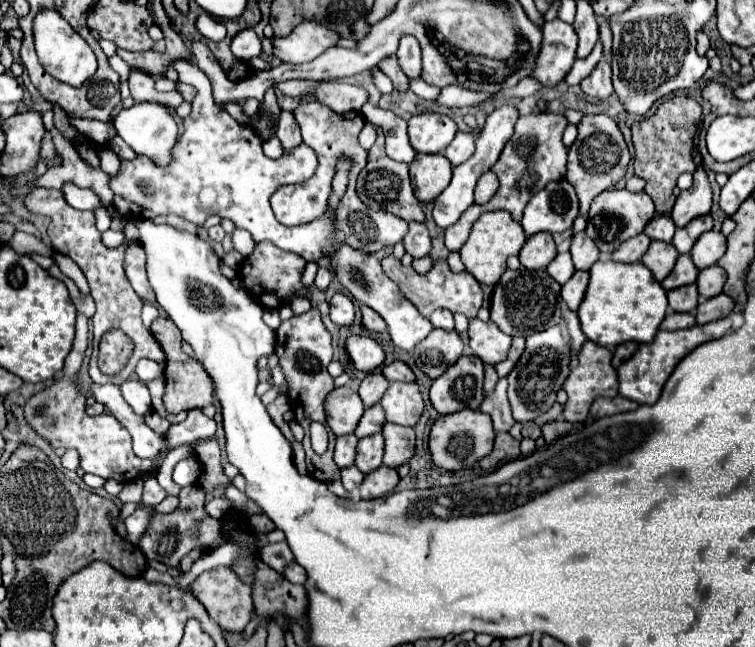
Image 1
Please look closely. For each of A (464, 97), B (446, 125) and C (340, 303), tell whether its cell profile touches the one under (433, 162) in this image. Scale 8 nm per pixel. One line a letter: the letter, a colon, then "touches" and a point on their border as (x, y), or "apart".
A: apart
B: touches (429, 153)
C: apart

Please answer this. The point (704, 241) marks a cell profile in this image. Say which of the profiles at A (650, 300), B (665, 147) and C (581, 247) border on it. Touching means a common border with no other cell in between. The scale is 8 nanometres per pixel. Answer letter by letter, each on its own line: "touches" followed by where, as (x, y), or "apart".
A: apart
B: apart
C: apart

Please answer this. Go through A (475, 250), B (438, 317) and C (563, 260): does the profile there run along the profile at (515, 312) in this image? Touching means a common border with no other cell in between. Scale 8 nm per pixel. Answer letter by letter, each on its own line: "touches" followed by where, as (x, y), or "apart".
A: touches (500, 277)
B: apart
C: touches (552, 277)

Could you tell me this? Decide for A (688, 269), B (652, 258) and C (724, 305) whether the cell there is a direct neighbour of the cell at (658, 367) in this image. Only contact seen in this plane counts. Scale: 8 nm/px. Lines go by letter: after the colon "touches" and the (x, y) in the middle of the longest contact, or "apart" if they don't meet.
A: apart
B: apart
C: touches (711, 321)

